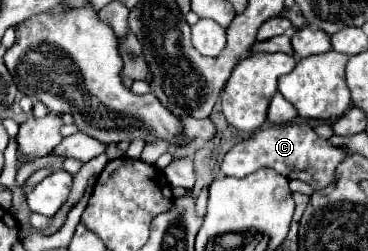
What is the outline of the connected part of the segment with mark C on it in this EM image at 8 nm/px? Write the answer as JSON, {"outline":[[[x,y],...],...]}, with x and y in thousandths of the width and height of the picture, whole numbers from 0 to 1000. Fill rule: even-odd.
{"outline":[[[780,490],[780,498],[753,498],[753,506],[698,522],[677,554],[644,570],[606,625],[601,689],[633,697],[633,705],[666,705],[677,689],[693,689],[698,673],[736,665],[753,689],[774,697],[780,713],[818,713],[818,721],[834,721],[851,753],[872,753],[894,737],[894,721],[905,713],[910,665],[932,641],[932,625],[938,610],[921,586],[905,586],[894,562],[867,554],[840,498]]]}

